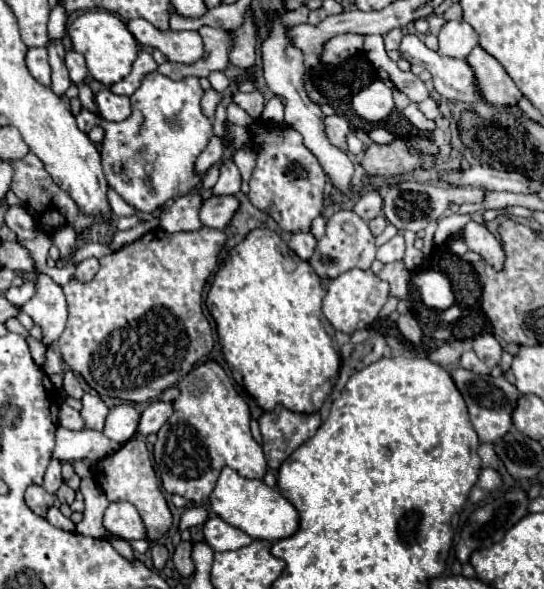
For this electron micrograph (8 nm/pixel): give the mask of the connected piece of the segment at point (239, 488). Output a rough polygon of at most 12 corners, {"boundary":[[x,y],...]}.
{"boundary":[[221,470],[211,510],[255,540],[293,536],[299,514],[263,480]]}

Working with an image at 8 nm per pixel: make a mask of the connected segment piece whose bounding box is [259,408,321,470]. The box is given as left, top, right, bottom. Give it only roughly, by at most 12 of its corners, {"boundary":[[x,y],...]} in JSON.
{"boundary":[[275,408],[259,418],[269,468],[315,434],[319,414]]}

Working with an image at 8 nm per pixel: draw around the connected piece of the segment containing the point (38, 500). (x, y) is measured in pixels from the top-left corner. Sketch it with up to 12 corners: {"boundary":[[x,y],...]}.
{"boundary":[[29,486],[25,502],[37,516],[53,506],[55,496]]}

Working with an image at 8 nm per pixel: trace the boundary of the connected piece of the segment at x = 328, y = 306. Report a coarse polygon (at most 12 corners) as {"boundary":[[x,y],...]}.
{"boundary":[[353,268],[329,284],[321,310],[335,330],[371,326],[389,284]]}

